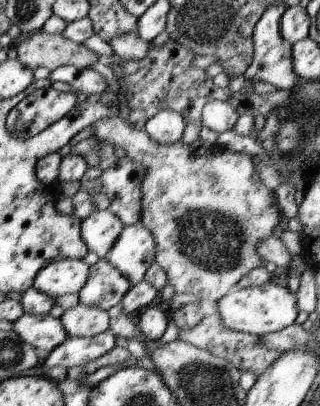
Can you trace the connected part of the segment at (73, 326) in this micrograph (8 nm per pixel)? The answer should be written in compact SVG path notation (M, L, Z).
M78 303L59 318L68 337L92 337L109 329L109 314L94 305Z

